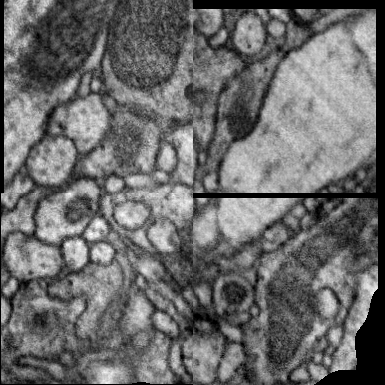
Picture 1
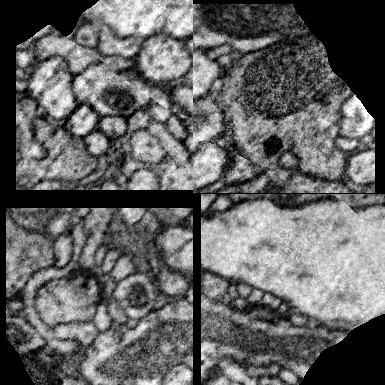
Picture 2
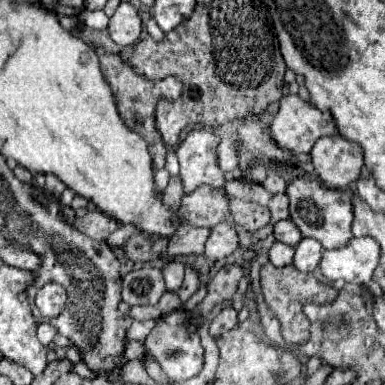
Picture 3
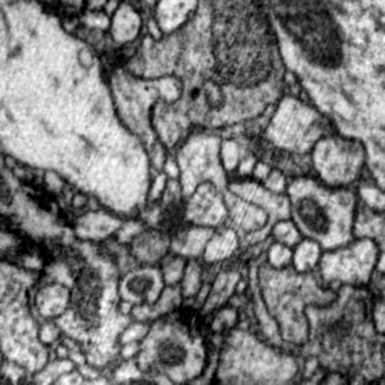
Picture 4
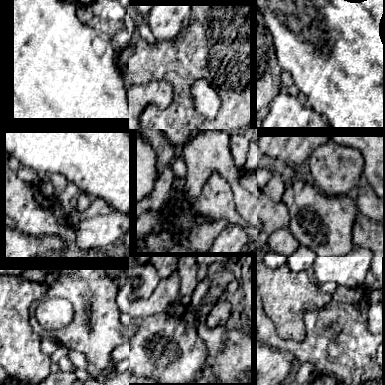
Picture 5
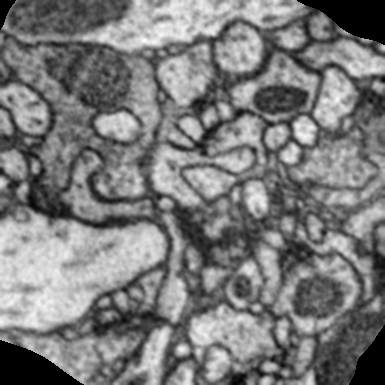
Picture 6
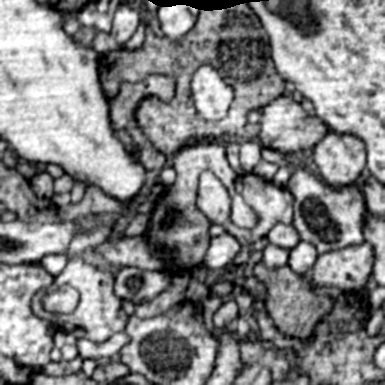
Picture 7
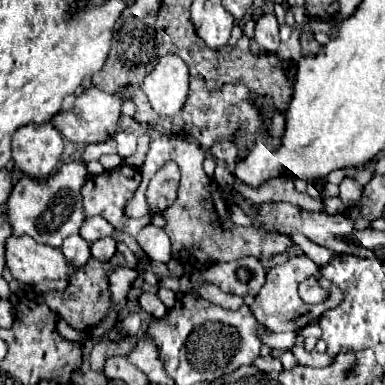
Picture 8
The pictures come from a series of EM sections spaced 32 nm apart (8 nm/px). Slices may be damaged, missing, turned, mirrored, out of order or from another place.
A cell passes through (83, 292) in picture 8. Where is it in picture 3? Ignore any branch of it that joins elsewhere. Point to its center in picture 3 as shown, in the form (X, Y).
(286, 290)

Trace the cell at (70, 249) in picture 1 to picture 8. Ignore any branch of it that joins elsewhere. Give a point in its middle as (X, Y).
(76, 251)

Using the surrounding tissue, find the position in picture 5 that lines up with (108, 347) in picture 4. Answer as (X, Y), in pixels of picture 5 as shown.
(108, 360)

